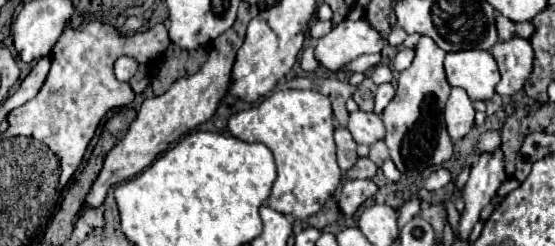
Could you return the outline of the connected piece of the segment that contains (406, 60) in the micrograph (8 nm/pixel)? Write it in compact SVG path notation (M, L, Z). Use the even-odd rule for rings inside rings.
M402 48L402 50L396 54L396 58L394 58L394 68L396 68L398 72L402 72L402 70L406 70L406 68L412 64L412 60L414 60L414 50Z

